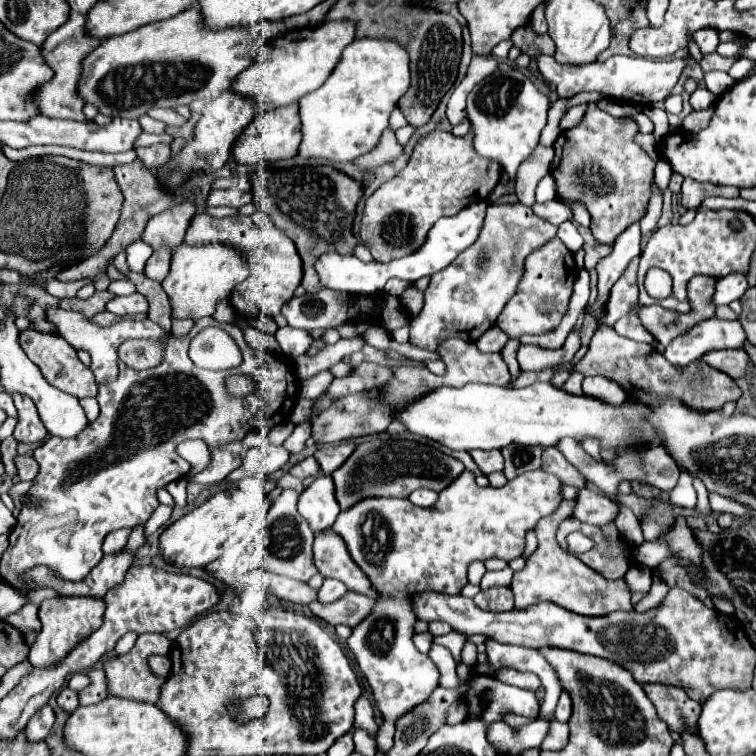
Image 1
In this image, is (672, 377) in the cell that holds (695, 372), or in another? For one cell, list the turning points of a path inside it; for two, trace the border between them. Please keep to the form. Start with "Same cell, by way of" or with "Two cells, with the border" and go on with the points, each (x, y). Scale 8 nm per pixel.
Same cell, by way of (683, 378)

